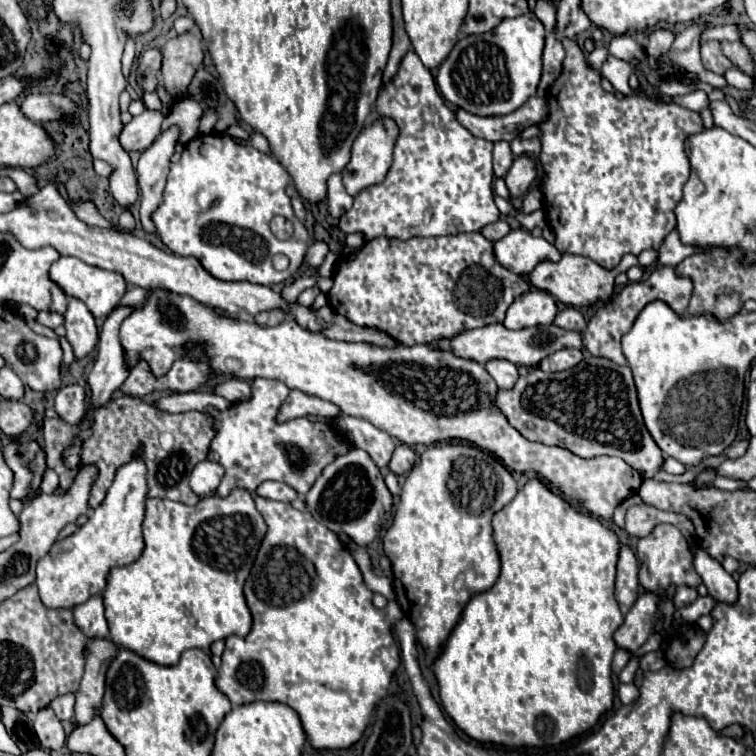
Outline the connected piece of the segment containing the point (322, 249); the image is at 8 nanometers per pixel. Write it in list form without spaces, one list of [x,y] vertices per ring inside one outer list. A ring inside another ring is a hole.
[[[313,242],[313,244],[307,248],[305,260],[307,260],[307,264],[309,264],[311,268],[319,268],[319,266],[323,264],[327,252],[329,252],[329,246],[327,246],[325,242]]]

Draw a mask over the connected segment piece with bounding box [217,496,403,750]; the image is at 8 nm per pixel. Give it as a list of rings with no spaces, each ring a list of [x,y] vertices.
[[[255,496],[255,504],[267,524],[267,534],[243,588],[253,626],[245,638],[229,636],[225,640],[217,688],[227,694],[231,704],[267,700],[291,706],[297,710],[313,748],[349,748],[363,736],[375,700],[387,694],[391,676],[399,666],[393,626],[403,618],[403,610],[397,600],[387,602],[381,610],[373,606],[373,592],[365,586],[363,574],[349,550],[309,512],[299,512],[287,502],[263,500],[259,496]]]

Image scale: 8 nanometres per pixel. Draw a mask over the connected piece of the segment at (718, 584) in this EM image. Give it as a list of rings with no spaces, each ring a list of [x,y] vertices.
[[[701,546],[697,548],[693,564],[713,600],[735,600],[737,582],[731,578],[729,572],[725,572],[725,568],[721,566],[719,560],[715,560],[707,554],[705,548],[701,548]]]

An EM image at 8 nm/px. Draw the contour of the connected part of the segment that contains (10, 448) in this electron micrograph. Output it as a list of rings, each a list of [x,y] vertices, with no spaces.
[[[11,440],[3,448],[3,458],[5,458],[5,464],[15,474],[11,498],[25,500],[31,494],[35,494],[39,490],[39,484],[43,480],[43,472],[47,468],[43,448],[35,440],[31,440],[31,442]]]

